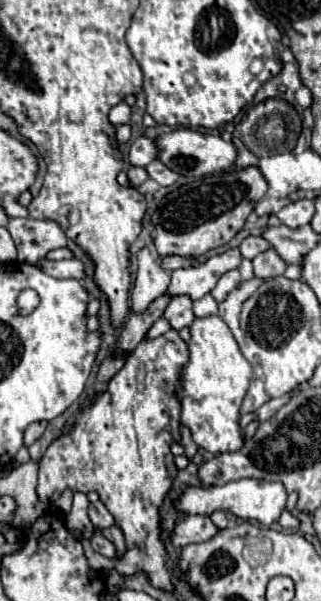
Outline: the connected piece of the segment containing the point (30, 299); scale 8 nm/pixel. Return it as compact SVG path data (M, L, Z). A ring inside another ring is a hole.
M25 289L19 295L19 311L21 313L31 313L31 309L35 309L35 305L39 305L40 299L33 289Z

